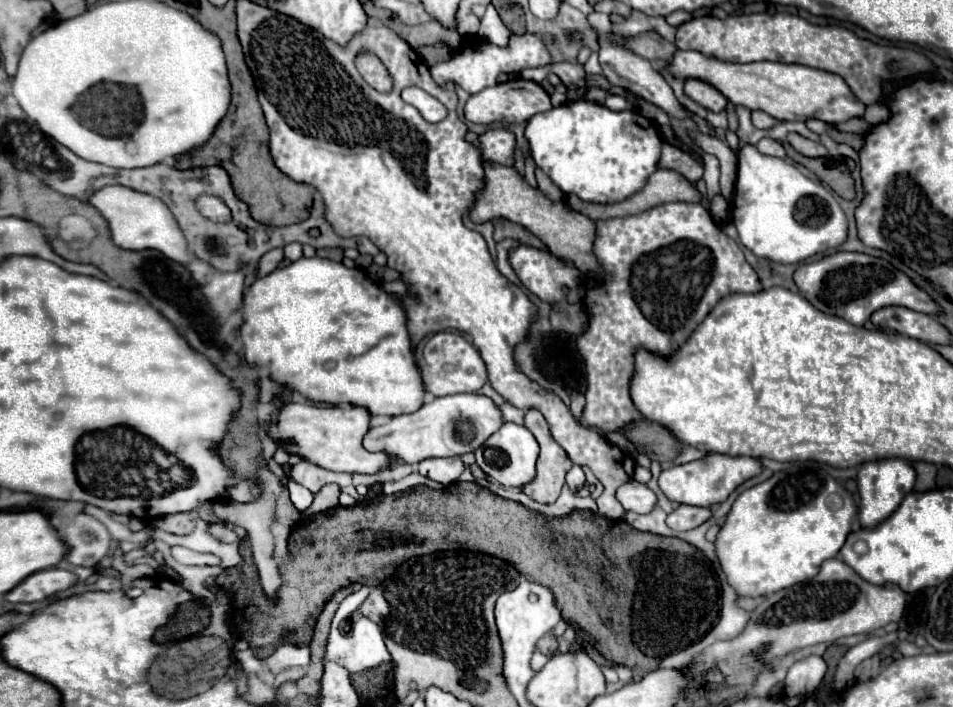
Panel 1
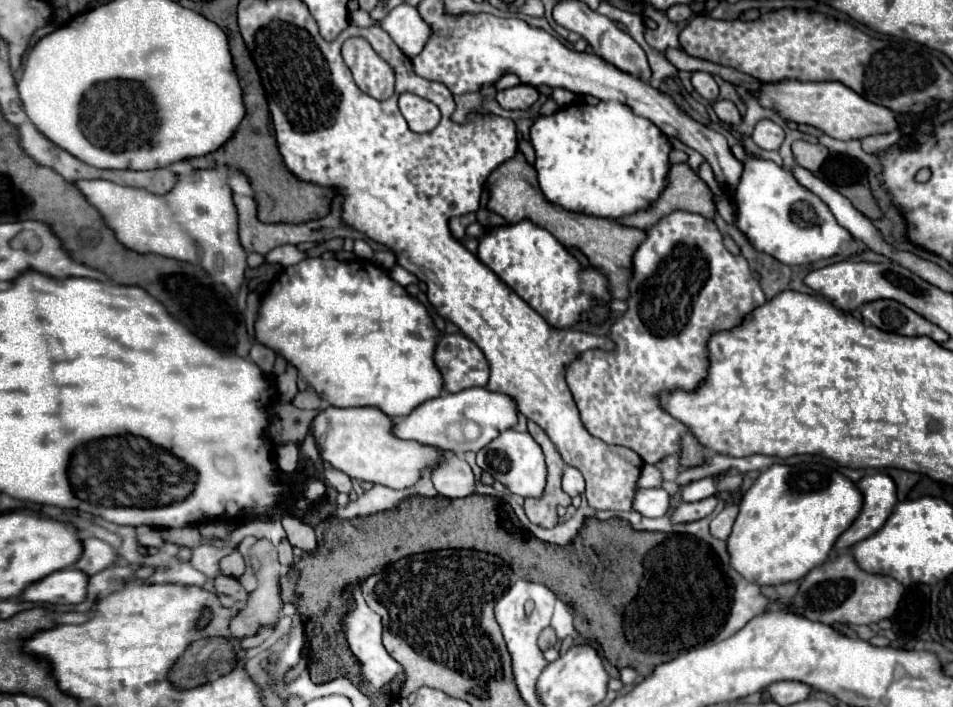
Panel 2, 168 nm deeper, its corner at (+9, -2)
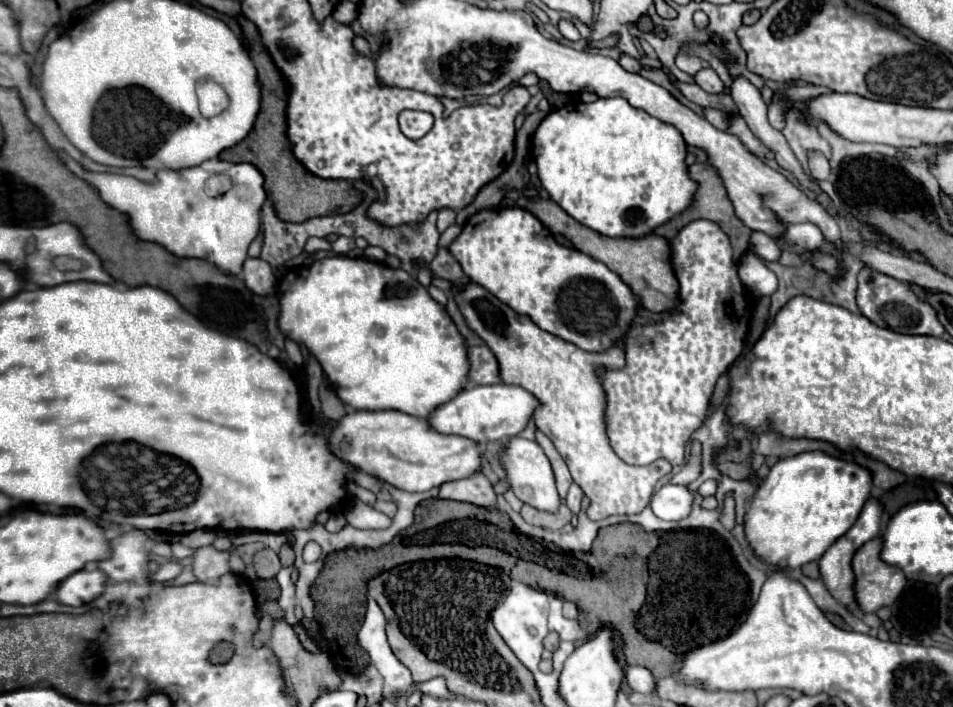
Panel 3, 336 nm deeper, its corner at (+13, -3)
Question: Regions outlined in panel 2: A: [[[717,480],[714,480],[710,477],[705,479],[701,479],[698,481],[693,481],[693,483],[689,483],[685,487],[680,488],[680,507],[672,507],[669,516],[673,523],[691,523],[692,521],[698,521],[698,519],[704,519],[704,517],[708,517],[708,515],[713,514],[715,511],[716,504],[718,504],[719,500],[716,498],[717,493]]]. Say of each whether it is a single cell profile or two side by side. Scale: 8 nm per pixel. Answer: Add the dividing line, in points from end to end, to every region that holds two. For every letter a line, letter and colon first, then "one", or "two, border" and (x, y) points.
A: two, border (714, 496), (707, 496), (694, 501), (680, 501)

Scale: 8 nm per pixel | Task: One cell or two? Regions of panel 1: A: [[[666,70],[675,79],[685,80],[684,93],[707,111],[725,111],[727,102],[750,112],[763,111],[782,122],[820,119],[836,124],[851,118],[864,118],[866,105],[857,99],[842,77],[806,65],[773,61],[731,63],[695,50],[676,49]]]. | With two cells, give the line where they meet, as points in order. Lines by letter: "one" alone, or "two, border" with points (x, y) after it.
A: two, border (685, 80), (687, 78), (695, 78), (707, 82), (714, 86), (727, 101)

